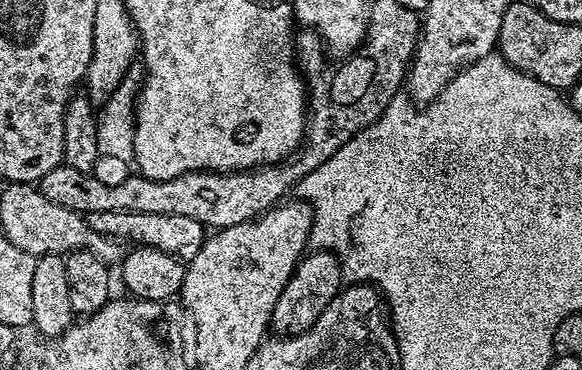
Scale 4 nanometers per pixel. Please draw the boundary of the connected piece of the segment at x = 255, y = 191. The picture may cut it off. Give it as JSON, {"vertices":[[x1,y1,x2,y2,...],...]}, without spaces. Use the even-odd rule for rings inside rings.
{"vertices":[[379,70,367,73,363,81,355,85,355,96,351,105,343,103,337,97,331,103,323,103,319,111,309,111,309,122,305,142,290,159,282,163,269,163,265,167,253,167,249,171,190,171,172,179,150,179,142,173,132,173,121,185,105,185,92,172,81,172,79,169,60,165,49,169,45,177,37,184,41,193,57,205,68,207,80,213,132,211,133,213,177,213,177,217,193,217,193,221,201,221,204,228,222,229,241,225,250,219,257,219,267,214,284,198,287,190,298,188,306,175,313,173,345,141,349,141,357,133,361,133,369,125,385,113,389,101,395,98,387,95,387,87,383,87,383,73]]}

